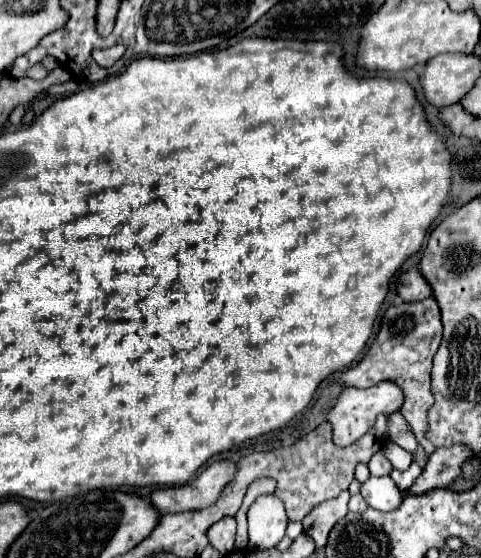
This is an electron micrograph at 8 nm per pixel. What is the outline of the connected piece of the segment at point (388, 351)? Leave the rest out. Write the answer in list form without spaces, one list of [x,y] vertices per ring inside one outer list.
[[[433,296],[419,302],[395,304],[385,310],[379,332],[365,358],[357,366],[345,370],[339,376],[341,386],[355,386],[355,388],[369,388],[375,386],[377,382],[393,380],[403,390],[401,414],[413,428],[417,444],[427,452],[427,456],[431,456],[435,450],[435,446],[425,438],[425,432],[429,426],[427,412],[435,402],[431,394],[431,360],[439,348],[441,332],[443,332],[441,314]]]

